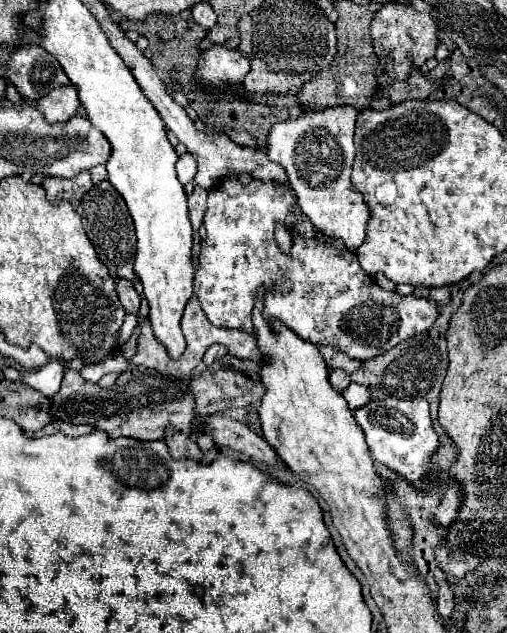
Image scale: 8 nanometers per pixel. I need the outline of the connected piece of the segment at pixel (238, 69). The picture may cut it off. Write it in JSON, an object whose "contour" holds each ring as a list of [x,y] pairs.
{"contour":[[[212,46],[202,54],[200,68],[196,70],[196,78],[214,86],[218,86],[222,80],[230,84],[242,84],[248,70],[250,70],[250,62],[238,50]]]}

